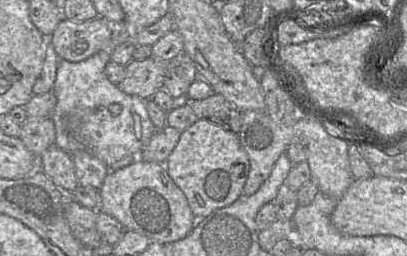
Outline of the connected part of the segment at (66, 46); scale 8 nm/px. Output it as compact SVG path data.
M100 16L85 21L62 18L51 34L51 43L60 59L80 62L108 46L112 34L111 23L117 22L108 22Z

